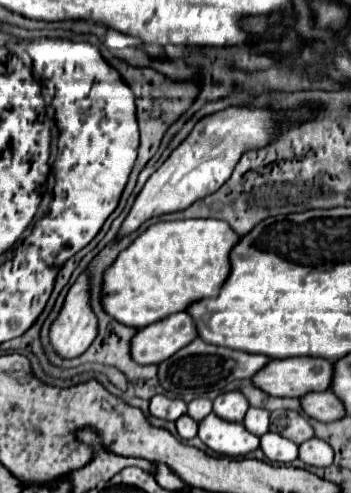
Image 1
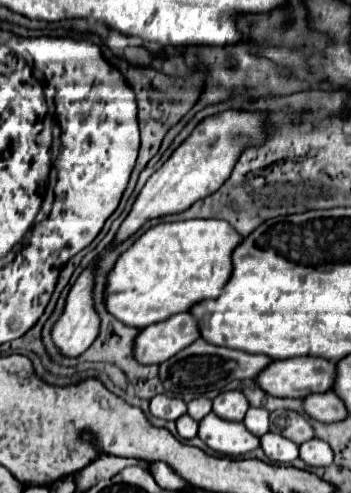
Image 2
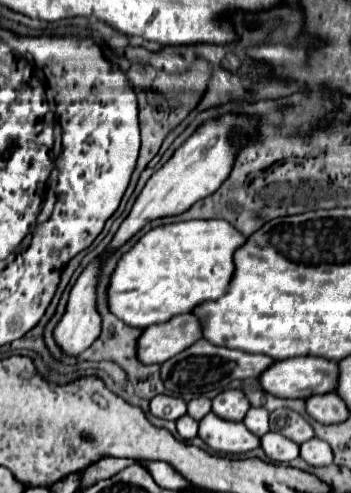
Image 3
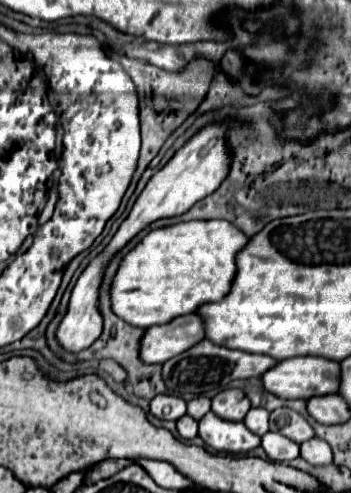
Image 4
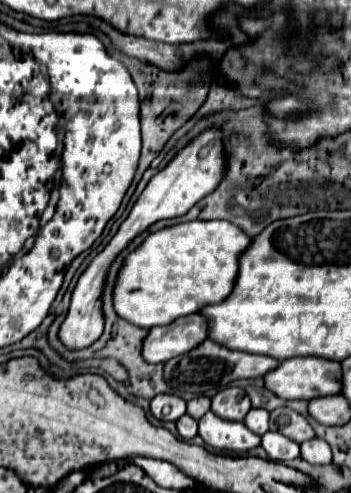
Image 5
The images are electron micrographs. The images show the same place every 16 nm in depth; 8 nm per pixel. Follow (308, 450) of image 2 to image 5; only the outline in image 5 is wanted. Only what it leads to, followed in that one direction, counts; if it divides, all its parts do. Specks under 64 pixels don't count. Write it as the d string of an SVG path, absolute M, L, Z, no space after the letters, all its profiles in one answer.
M312 438L300 444L302 458L310 464L332 464L332 452L326 440L322 438Z

